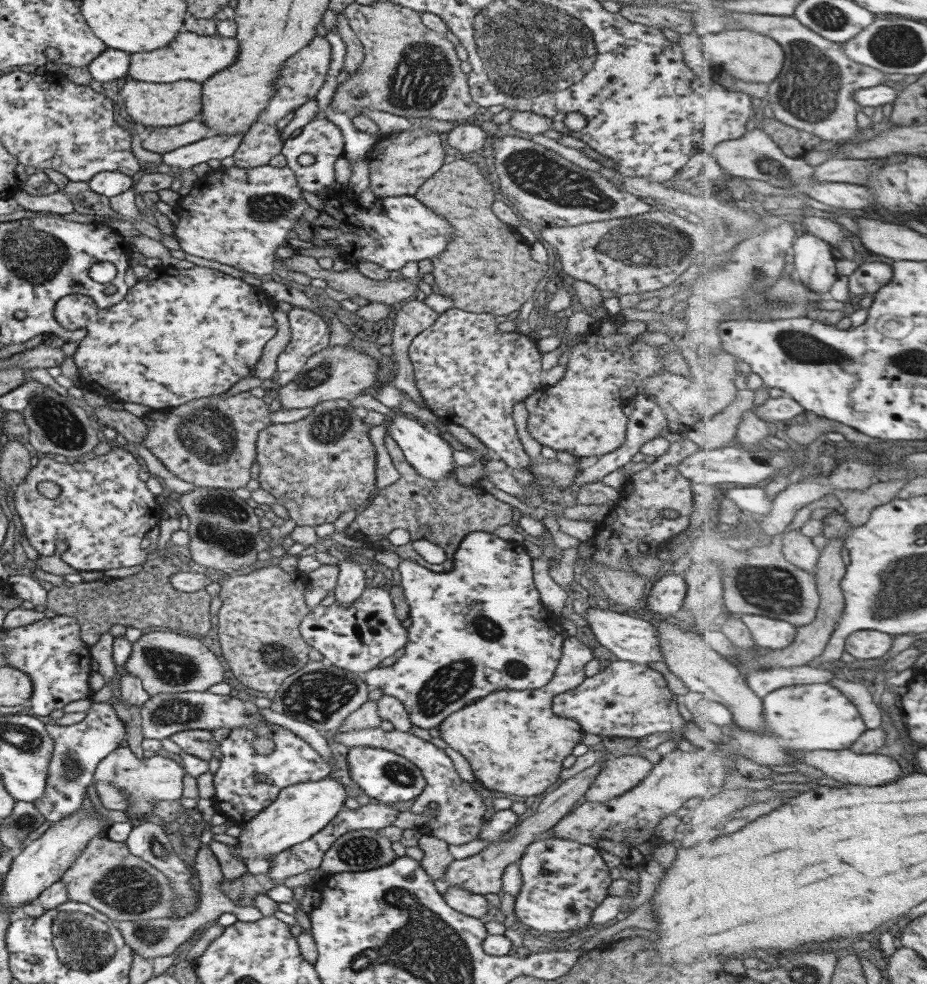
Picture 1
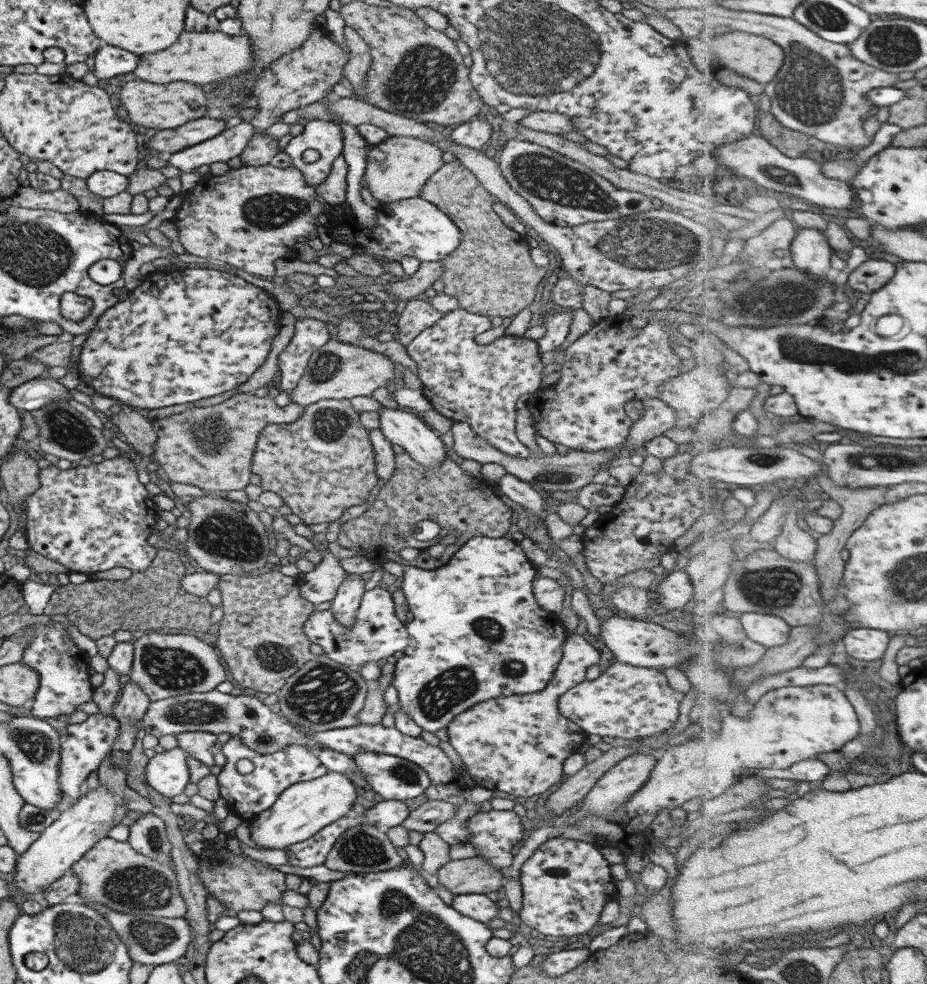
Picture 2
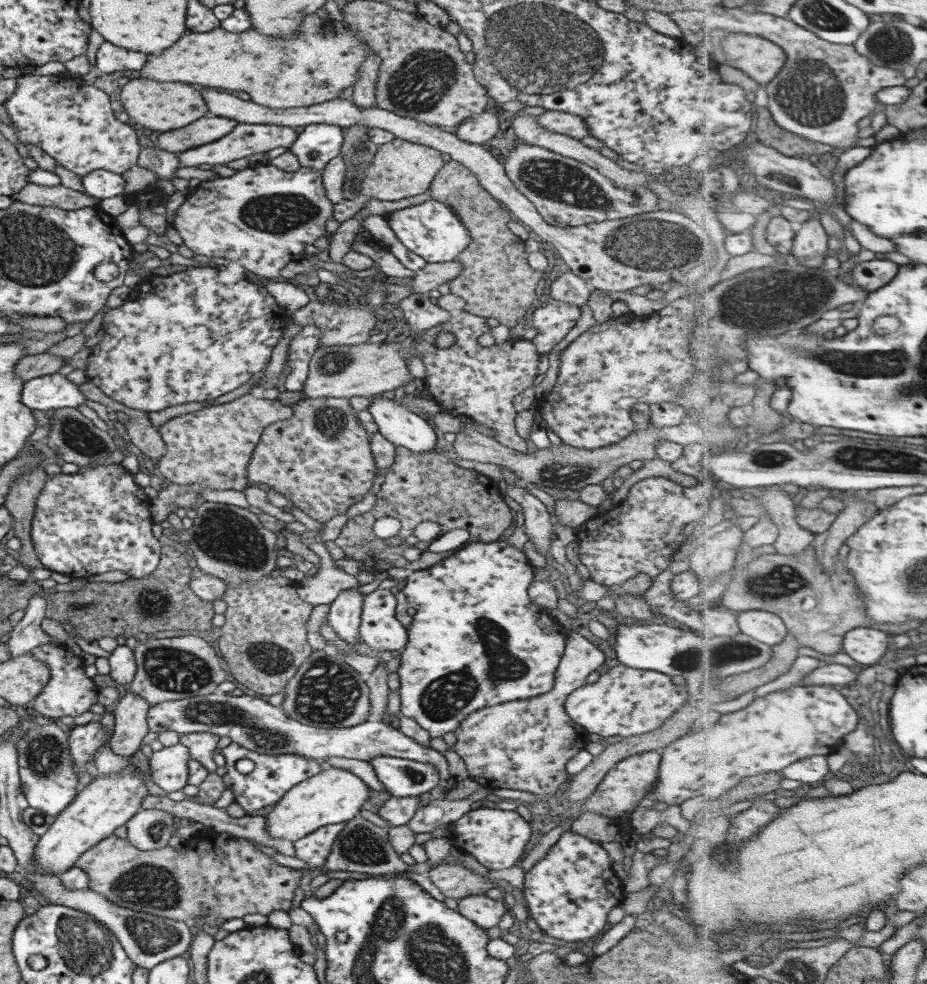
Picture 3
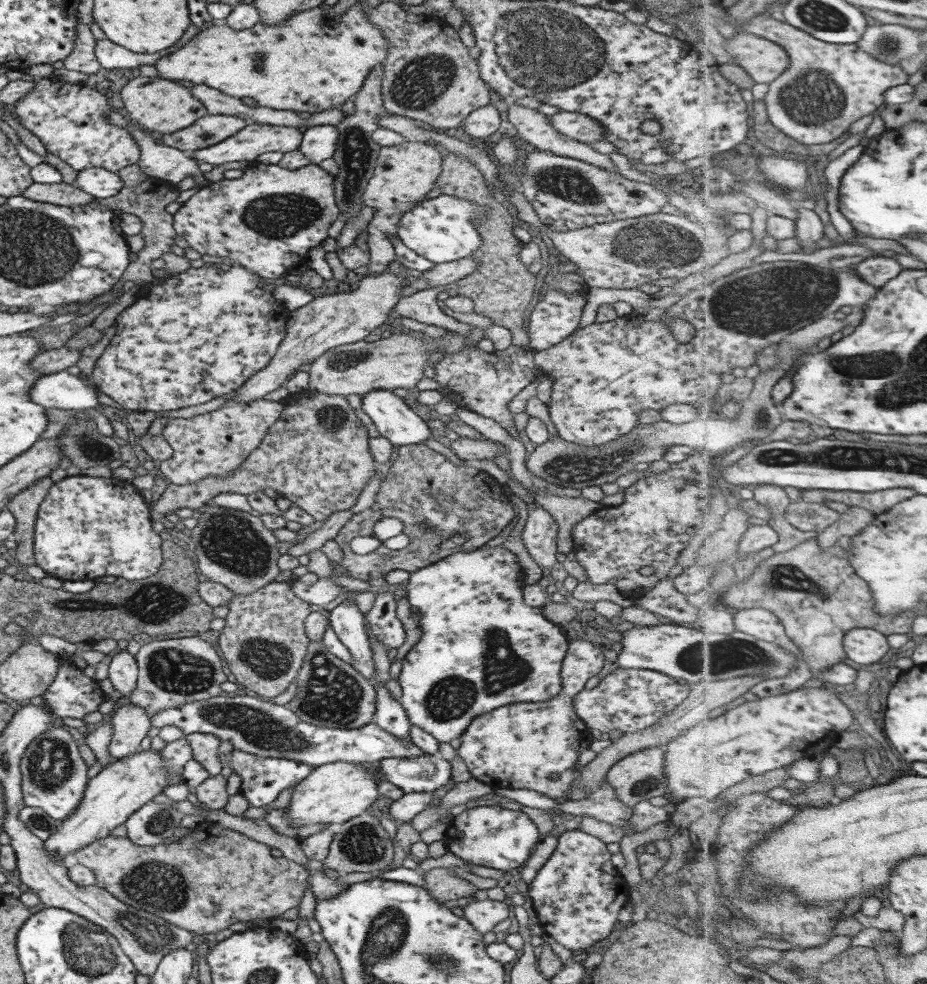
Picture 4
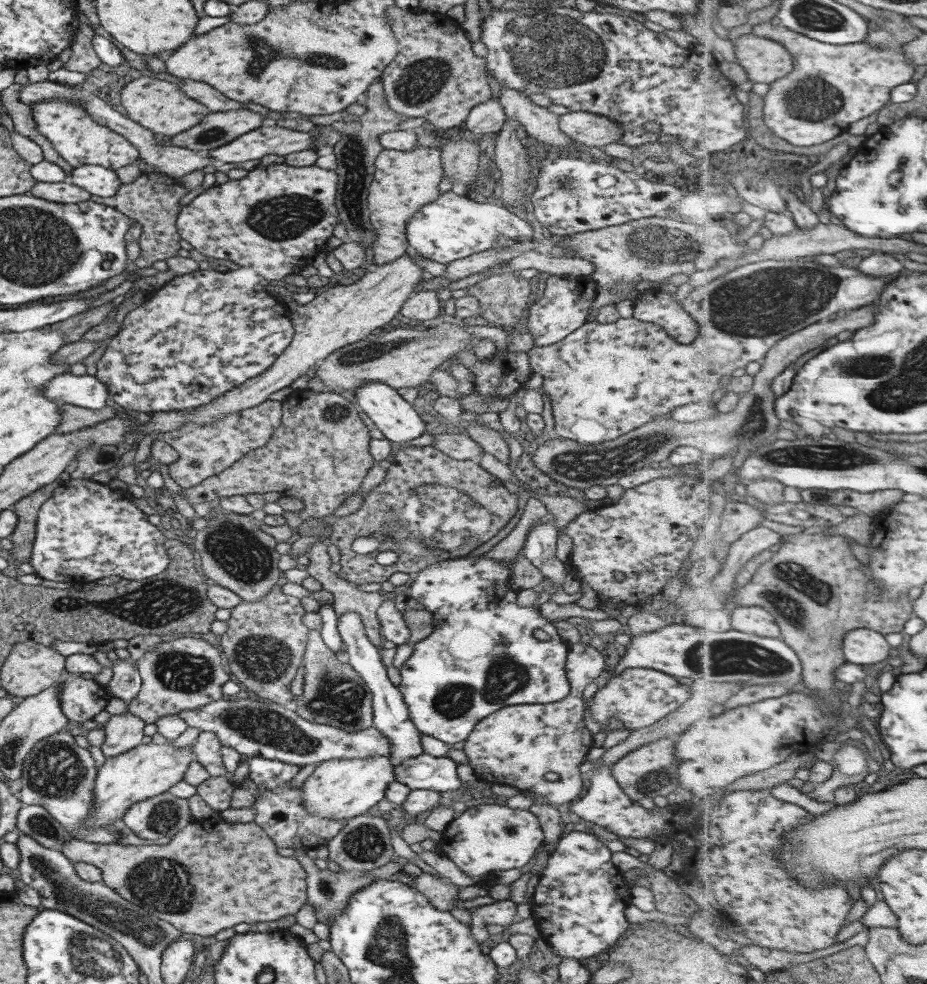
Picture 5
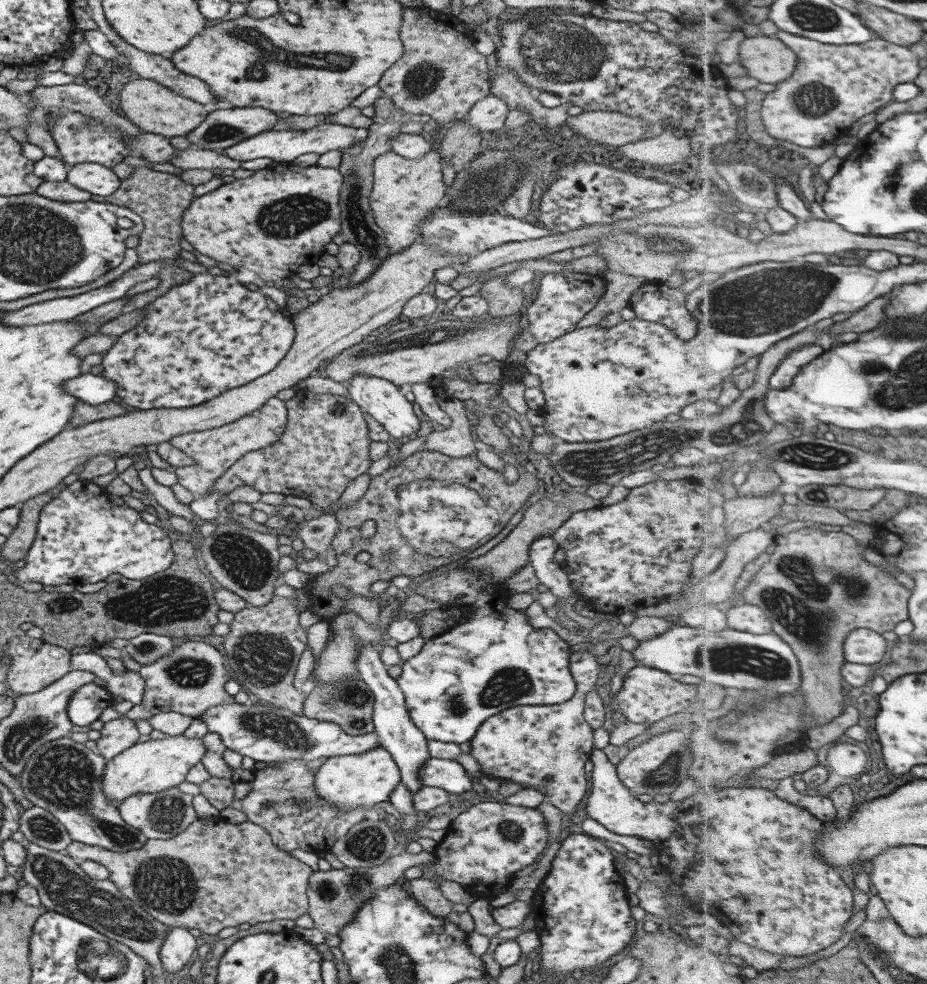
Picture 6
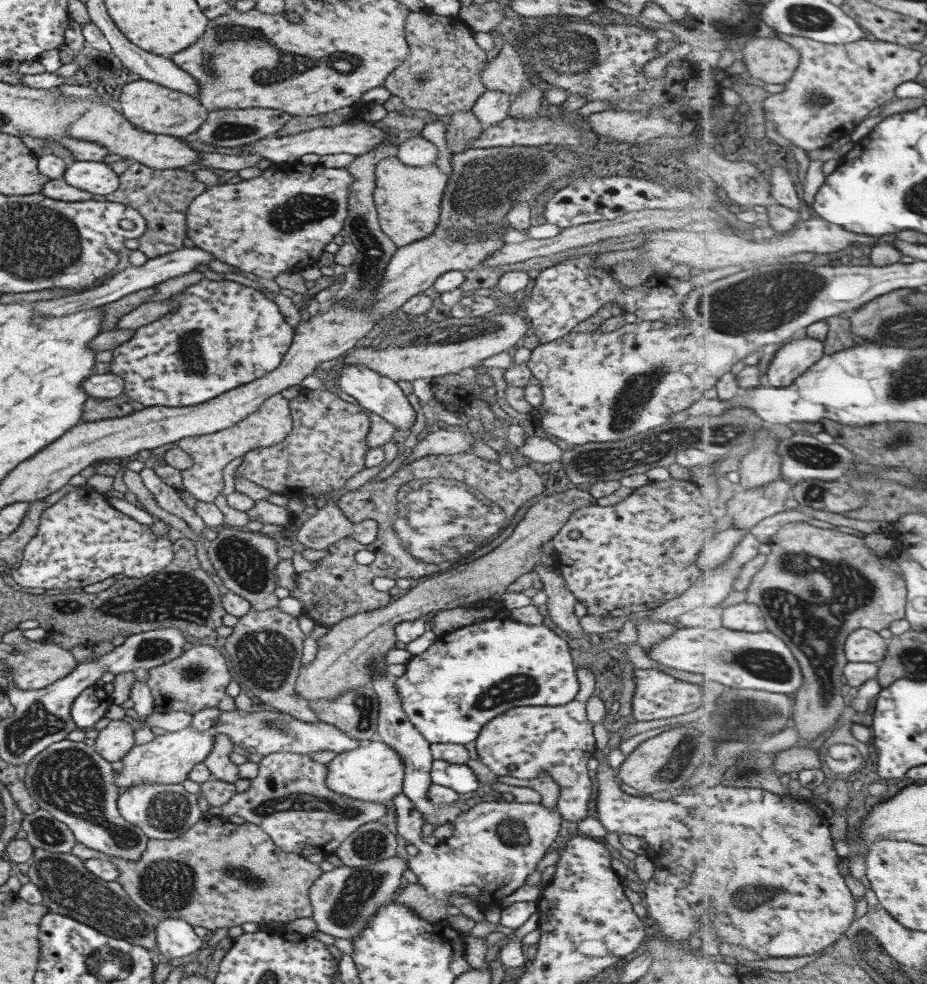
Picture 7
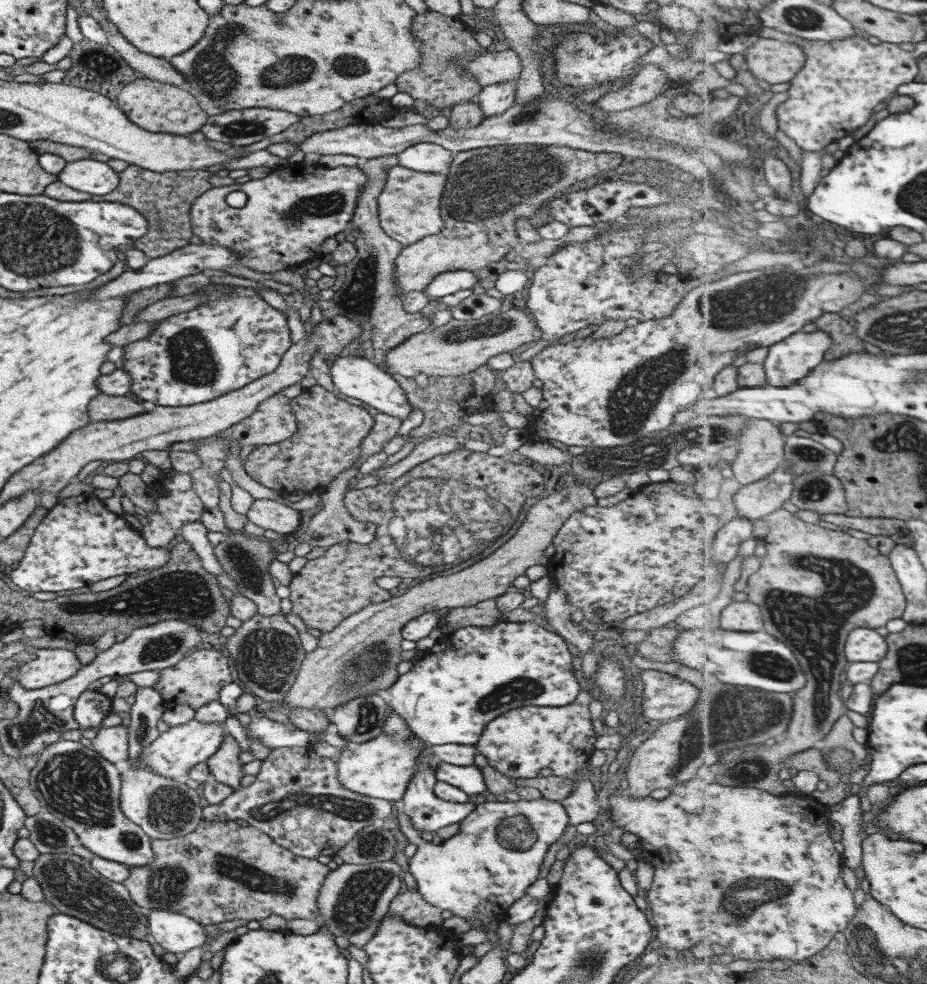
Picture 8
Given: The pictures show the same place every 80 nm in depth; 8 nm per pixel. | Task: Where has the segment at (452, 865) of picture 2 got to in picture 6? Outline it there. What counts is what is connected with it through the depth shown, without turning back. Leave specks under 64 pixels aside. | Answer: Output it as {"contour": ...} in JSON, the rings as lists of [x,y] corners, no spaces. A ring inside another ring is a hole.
{"contour":[[[422,876],[406,884],[411,897],[419,900],[422,906],[436,916],[446,917],[452,912],[453,903],[442,895],[442,890],[434,881]]]}

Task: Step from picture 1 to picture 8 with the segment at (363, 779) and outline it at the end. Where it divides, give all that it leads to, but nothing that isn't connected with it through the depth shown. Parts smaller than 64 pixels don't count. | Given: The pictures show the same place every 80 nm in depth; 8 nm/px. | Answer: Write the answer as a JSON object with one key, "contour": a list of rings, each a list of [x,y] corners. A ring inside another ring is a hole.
{"contour":[[[440,762],[435,777],[440,782],[460,788],[462,792],[466,792],[469,795],[488,790],[484,777],[482,777],[482,771],[475,765],[454,766],[454,764]]]}

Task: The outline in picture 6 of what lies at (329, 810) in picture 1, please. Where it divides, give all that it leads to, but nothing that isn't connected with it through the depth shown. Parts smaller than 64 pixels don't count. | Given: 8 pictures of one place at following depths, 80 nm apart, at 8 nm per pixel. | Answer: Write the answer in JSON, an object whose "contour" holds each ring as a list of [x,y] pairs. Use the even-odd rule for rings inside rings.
{"contour":[[[384,747],[372,748],[362,754],[328,758],[316,772],[314,788],[319,798],[338,810],[369,808],[384,804],[401,782],[401,773],[392,755]]]}

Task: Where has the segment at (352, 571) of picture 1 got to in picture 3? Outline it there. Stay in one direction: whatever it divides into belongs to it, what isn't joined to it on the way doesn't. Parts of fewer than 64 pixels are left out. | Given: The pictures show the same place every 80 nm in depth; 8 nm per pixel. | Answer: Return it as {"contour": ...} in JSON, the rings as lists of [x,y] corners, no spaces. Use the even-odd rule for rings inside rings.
{"contour":[[[358,587],[343,590],[336,600],[329,604],[328,624],[340,638],[353,645],[357,645],[359,641],[362,607],[363,595]]]}

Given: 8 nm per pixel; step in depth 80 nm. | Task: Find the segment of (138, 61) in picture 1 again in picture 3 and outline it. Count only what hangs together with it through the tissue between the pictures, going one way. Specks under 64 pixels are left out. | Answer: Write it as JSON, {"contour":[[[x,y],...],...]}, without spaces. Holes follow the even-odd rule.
{"contour":[[[312,14],[303,20],[295,36],[286,39],[279,36],[262,36],[253,28],[230,32],[221,26],[210,32],[186,34],[170,50],[148,56],[148,64],[140,70],[140,76],[158,82],[186,82],[247,92],[256,104],[272,109],[306,108],[340,99],[340,91],[348,86],[353,87],[359,66],[370,53],[374,53],[373,49],[365,42],[365,37],[359,30],[345,22],[343,28],[336,28],[329,17],[322,19]]]}

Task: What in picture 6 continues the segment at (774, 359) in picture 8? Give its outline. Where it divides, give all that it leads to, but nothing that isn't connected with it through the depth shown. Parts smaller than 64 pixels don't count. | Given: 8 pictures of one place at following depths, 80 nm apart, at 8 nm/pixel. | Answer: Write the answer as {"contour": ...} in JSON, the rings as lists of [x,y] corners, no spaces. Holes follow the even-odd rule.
{"contour":[[[818,343],[794,350],[794,353],[790,354],[790,357],[778,367],[777,373],[772,377],[771,386],[776,390],[786,390],[792,387],[800,372],[826,352],[826,348]]]}

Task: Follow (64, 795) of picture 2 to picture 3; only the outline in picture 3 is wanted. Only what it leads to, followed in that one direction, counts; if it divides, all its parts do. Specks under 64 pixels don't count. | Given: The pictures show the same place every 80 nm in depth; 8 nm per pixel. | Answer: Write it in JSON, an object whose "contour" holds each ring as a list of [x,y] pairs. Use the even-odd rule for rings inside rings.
{"contour":[[[96,718],[88,724],[76,725],[67,729],[66,734],[70,737],[70,757],[72,757],[72,761],[76,761],[74,765],[76,765],[77,774],[80,777],[87,770],[88,761],[94,760],[98,748],[105,743],[109,744],[112,735],[105,728]]]}

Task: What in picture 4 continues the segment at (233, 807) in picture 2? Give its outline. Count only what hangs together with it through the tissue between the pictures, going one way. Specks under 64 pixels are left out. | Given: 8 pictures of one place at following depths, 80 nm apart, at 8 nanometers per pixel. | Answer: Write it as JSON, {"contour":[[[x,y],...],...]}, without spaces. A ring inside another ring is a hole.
{"contour":[[[236,749],[232,750],[232,754],[225,758],[225,763],[234,773],[240,775],[240,792],[244,795],[244,798],[247,798],[249,806],[257,807],[270,804],[270,802],[276,800],[280,792],[284,792],[290,786],[300,783],[301,780],[304,780],[312,773],[312,767],[302,764],[302,762],[296,762],[296,760],[274,757],[261,758]]]}

